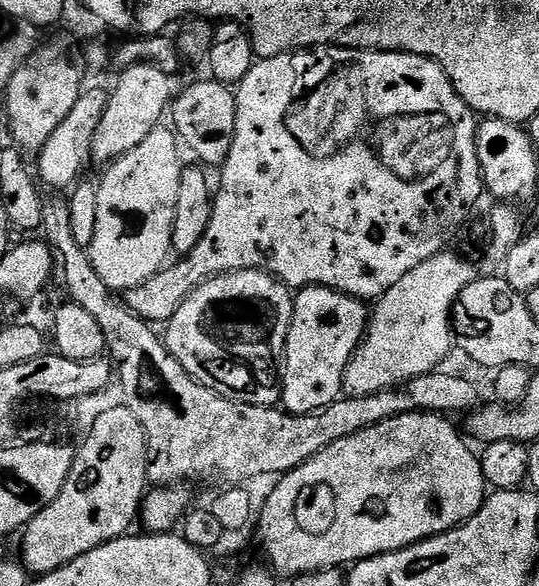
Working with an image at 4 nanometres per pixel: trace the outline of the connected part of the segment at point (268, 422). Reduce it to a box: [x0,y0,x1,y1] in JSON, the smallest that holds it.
[40,199,482,486]

